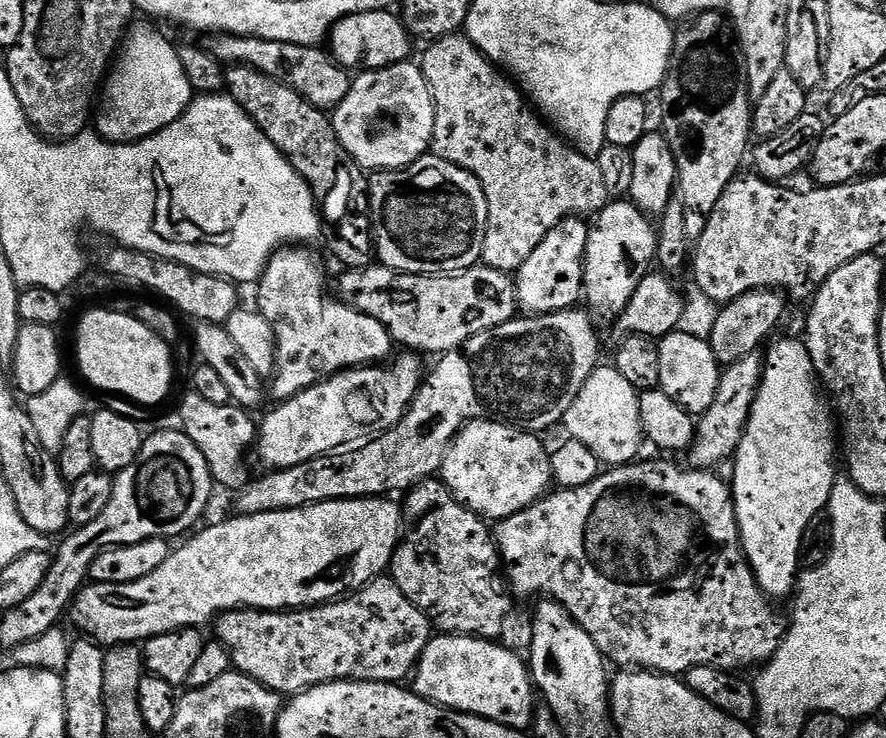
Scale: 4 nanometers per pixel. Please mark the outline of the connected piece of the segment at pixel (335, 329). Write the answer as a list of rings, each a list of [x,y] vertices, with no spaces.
[[[281,248],[268,260],[258,281],[255,307],[270,322],[276,336],[276,366],[270,392],[280,402],[348,368],[376,366],[393,355],[392,335],[378,318],[370,318],[370,314],[362,314],[335,295],[324,293],[328,284],[324,264],[308,248]]]

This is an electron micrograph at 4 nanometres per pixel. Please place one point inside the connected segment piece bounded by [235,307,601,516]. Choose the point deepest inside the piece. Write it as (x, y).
(525, 373)

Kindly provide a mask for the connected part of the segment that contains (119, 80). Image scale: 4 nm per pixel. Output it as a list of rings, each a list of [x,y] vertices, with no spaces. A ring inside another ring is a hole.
[[[136,22],[129,27],[98,96],[98,107],[94,112],[94,128],[104,139],[111,140],[113,144],[145,140],[147,136],[161,132],[163,128],[173,124],[194,99],[194,89],[186,78],[186,70],[182,70],[177,45],[175,43],[172,45],[155,28],[157,27],[155,23],[144,23],[148,24]]]

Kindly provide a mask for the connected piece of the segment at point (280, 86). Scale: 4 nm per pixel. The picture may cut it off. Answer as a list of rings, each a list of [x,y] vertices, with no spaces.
[[[229,67],[224,73],[224,86],[227,95],[238,102],[238,106],[242,106],[244,113],[260,127],[260,132],[266,134],[266,138],[274,142],[274,146],[287,158],[290,166],[294,166],[294,170],[302,174],[310,190],[318,198],[322,198],[322,216],[325,221],[344,220],[351,204],[360,208],[369,203],[365,173],[342,146],[329,113],[306,102],[306,98],[302,98],[302,94],[298,94],[290,86],[253,68]]]

